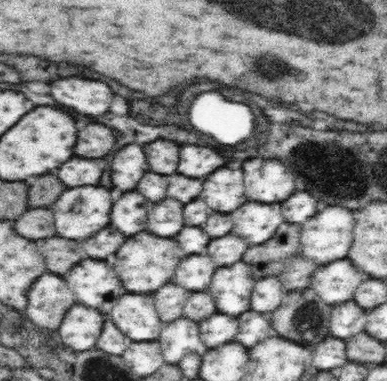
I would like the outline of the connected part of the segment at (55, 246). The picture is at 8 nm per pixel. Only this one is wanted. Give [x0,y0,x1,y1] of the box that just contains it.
[37,237,81,275]

